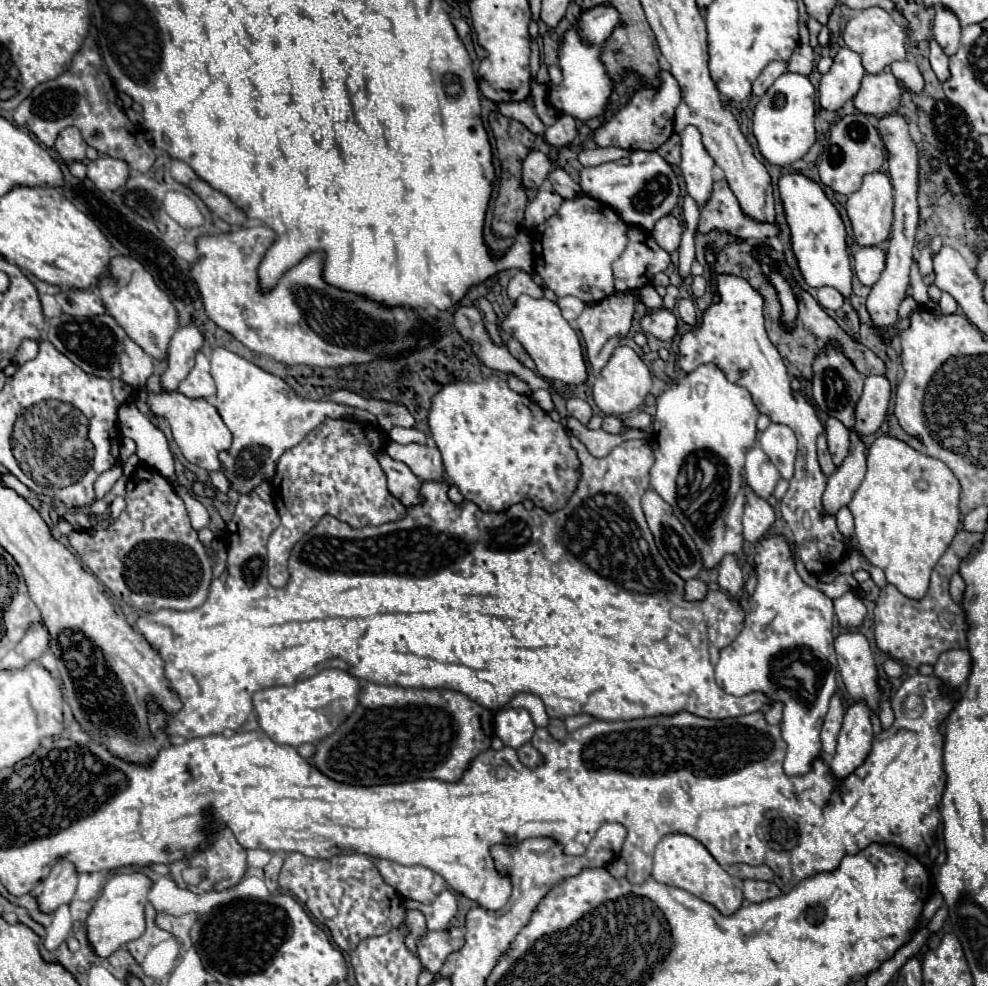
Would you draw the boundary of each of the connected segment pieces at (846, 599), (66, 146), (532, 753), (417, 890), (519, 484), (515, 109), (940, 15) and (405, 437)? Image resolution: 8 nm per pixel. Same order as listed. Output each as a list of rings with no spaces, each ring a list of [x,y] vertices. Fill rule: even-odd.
[[[847,592],[841,598],[833,600],[833,604],[835,604],[835,614],[837,614],[841,626],[849,626],[849,628],[861,626],[867,610],[857,592]]]
[[[67,126],[65,130],[61,130],[61,134],[57,136],[57,142],[55,142],[55,150],[61,154],[61,158],[65,162],[85,160],[85,148],[87,148],[87,144],[75,126]]]
[[[531,744],[521,746],[521,748],[517,750],[517,754],[519,754],[521,764],[525,764],[527,768],[535,768],[535,766],[541,762],[541,754],[539,754]]]
[[[375,860],[375,866],[403,898],[419,900],[421,904],[431,904],[447,888],[439,874],[423,866],[401,866],[391,860]]]
[[[491,376],[483,382],[453,382],[453,384],[447,384],[441,388],[441,392],[437,392],[433,396],[433,402],[431,402],[431,412],[429,412],[429,428],[431,428],[431,436],[443,456],[443,466],[445,466],[445,474],[447,478],[461,490],[461,494],[465,496],[465,500],[477,504],[481,510],[485,512],[503,512],[507,508],[511,508],[513,504],[517,502],[525,502],[525,500],[531,500],[535,506],[543,508],[545,512],[557,512],[561,510],[569,498],[573,496],[577,484],[579,484],[579,478],[581,478],[581,462],[577,458],[577,450],[569,444],[569,434],[565,430],[565,426],[561,422],[555,422],[551,420],[551,416],[541,410],[529,396],[525,394],[517,394],[513,392],[509,386],[507,386],[507,380],[501,378],[501,376]]]
[[[525,100],[523,102],[501,102],[501,104],[497,104],[497,108],[503,116],[509,116],[509,118],[515,118],[515,120],[523,122],[535,134],[545,132],[543,122],[537,118],[537,114],[533,112],[533,106],[529,102],[525,102]]]
[[[937,6],[935,8],[935,26],[933,26],[933,34],[935,40],[943,46],[945,54],[951,56],[957,52],[959,46],[959,36],[961,36],[961,24],[959,18],[945,6]]]
[[[393,428],[389,432],[391,440],[395,440],[397,444],[409,444],[409,442],[421,442],[425,444],[427,442],[427,436],[415,428]]]

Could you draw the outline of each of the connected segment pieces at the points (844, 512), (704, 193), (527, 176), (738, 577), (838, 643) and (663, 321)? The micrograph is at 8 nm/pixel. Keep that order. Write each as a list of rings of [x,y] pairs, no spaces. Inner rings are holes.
[[[843,506],[839,512],[837,512],[837,526],[839,530],[845,534],[845,536],[851,536],[853,534],[853,514],[847,506]]]
[[[687,126],[681,132],[681,174],[687,184],[689,196],[697,202],[697,206],[703,206],[709,200],[713,178],[713,158],[709,158],[709,152],[705,150],[701,142],[701,132],[695,126]]]
[[[533,150],[527,154],[527,158],[523,160],[523,184],[525,188],[539,188],[547,174],[551,170],[551,160],[547,154]]]
[[[725,554],[721,558],[721,562],[719,562],[719,580],[717,582],[731,596],[739,598],[739,594],[743,590],[743,572],[741,572],[741,566],[739,566],[739,562],[733,554]]]
[[[857,630],[841,632],[835,638],[835,652],[849,696],[853,700],[865,700],[869,708],[877,710],[881,692],[877,686],[877,666],[869,640]]]
[[[657,310],[641,320],[641,328],[645,334],[653,334],[663,342],[671,342],[677,336],[677,318],[669,310]]]

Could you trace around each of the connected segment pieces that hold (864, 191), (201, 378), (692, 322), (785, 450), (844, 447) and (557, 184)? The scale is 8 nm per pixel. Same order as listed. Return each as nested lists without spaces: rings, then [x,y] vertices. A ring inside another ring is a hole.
[[[885,172],[865,174],[863,186],[849,196],[845,208],[859,246],[879,246],[885,242],[891,234],[893,224],[893,186],[889,182],[889,176]]]
[[[199,352],[195,356],[195,366],[191,368],[189,376],[181,382],[179,392],[189,398],[211,398],[215,396],[215,384],[209,374],[209,358]]]
[[[687,298],[687,300],[681,300],[679,302],[679,318],[689,324],[689,326],[697,326],[697,314],[695,314],[695,306],[693,302]]]
[[[771,424],[759,440],[761,450],[771,458],[785,480],[793,478],[795,456],[797,456],[797,438],[793,430],[783,424]]]
[[[829,418],[825,426],[825,434],[827,434],[827,444],[833,456],[833,462],[835,466],[841,466],[849,452],[849,430],[845,430],[845,426],[835,418]]]
[[[553,170],[549,174],[549,182],[551,182],[553,190],[567,200],[573,200],[573,198],[581,196],[581,186],[575,180],[571,180],[571,176],[563,170]]]

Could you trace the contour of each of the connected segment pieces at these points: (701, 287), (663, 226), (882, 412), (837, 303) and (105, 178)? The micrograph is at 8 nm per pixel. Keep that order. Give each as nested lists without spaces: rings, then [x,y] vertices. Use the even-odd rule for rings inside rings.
[[[693,276],[693,284],[691,284],[693,298],[701,298],[705,290],[707,290],[707,276]]]
[[[671,214],[663,216],[661,220],[657,220],[657,224],[653,226],[651,230],[653,238],[657,240],[657,244],[667,250],[667,252],[673,252],[679,248],[679,242],[681,242],[681,234],[683,234],[683,226],[679,224],[679,220]]]
[[[871,374],[865,378],[865,388],[861,400],[857,402],[857,432],[861,436],[873,434],[881,428],[891,402],[891,382],[887,376]]]
[[[823,286],[823,288],[819,288],[817,290],[817,300],[819,300],[819,304],[823,306],[823,308],[831,308],[831,310],[837,310],[837,308],[841,308],[841,304],[843,304],[843,294],[839,292],[839,290],[835,290],[835,288],[829,288],[829,286]]]
[[[99,156],[93,162],[87,162],[87,178],[99,188],[99,190],[117,190],[117,186],[125,184],[125,178],[129,176],[129,168],[123,160],[111,158],[111,156]]]

